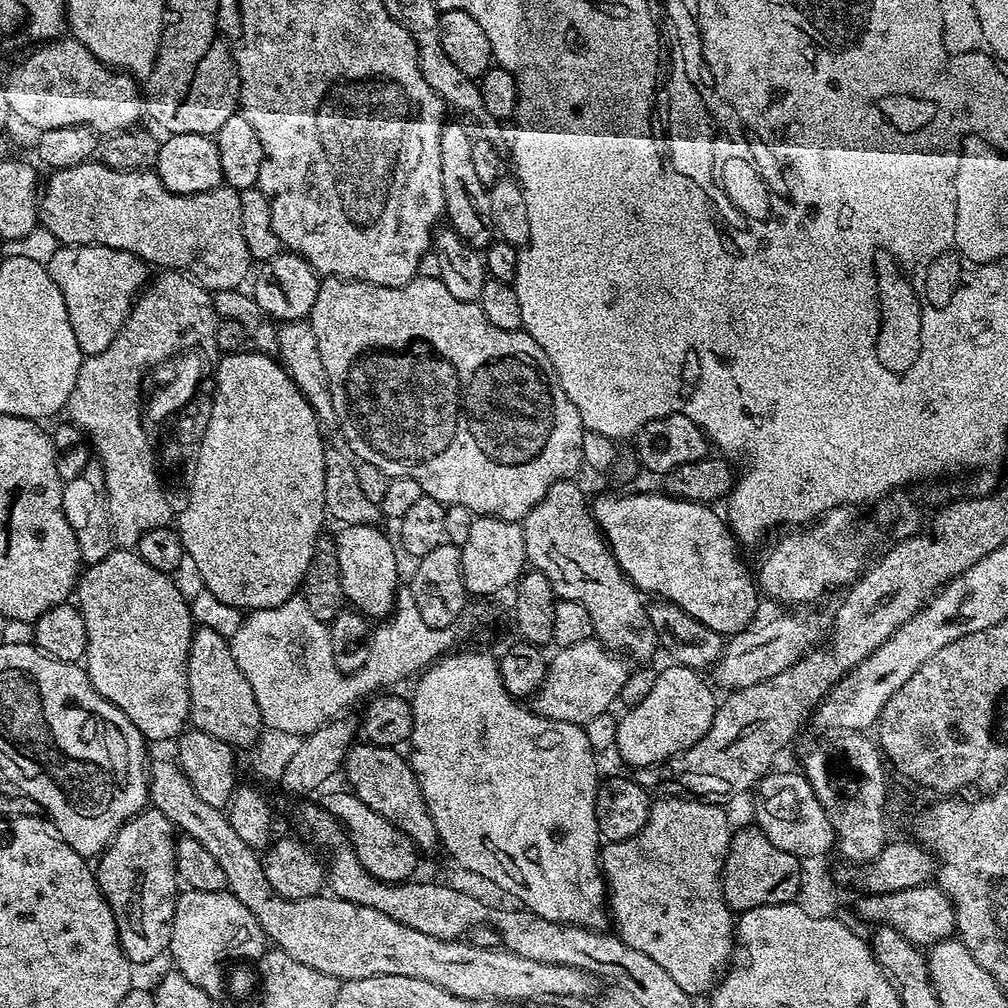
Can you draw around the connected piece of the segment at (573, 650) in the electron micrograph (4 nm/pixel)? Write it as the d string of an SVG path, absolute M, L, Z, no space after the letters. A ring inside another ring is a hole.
M595 638L574 642L574 646L560 648L557 653L556 657L553 655L548 661L544 684L531 697L533 712L558 722L583 726L590 722L590 718L598 718L598 714L609 711L613 707L611 704L615 705L619 701L620 691L630 671L629 661L623 655L605 648Z

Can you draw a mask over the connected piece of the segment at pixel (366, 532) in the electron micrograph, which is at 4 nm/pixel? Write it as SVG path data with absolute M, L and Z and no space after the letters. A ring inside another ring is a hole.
M350 524L341 527L340 536L335 537L344 599L357 612L369 618L391 616L392 609L396 606L397 591L401 587L400 568L396 565L398 548L393 537L391 540L382 529L383 527L374 524L363 524L362 526Z

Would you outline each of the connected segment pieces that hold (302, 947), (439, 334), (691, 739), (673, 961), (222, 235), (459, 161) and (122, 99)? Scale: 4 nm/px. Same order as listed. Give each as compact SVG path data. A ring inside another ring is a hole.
M158 758L149 765L148 793L149 803L161 810L174 828L206 846L207 852L226 874L227 891L236 896L238 902L250 910L250 914L254 914L265 937L275 947L290 954L294 962L302 962L302 966L310 966L342 982L382 974L402 974L422 978L462 998L530 996L542 992L567 993L572 998L578 998L592 992L594 977L574 966L534 962L531 958L518 958L518 954L500 948L482 950L463 939L430 938L430 934L422 934L422 930L414 930L410 926L402 926L402 922L394 922L394 918L386 918L382 910L370 910L370 906L358 906L331 894L311 896L305 900L287 900L277 896L270 882L266 882L261 853L242 842L223 809L207 805L199 798L173 759Z
M417 275L415 280L404 284L401 288L387 288L386 286L378 286L377 284L364 284L361 280L341 280L339 278L328 278L323 281L318 290L318 298L314 301L310 323L314 330L314 335L318 337L318 350L322 353L322 363L326 365L326 378L330 382L330 394L334 402L334 410L336 411L336 424L340 432L344 435L347 451L351 453L357 461L365 460L370 462L370 466L378 466L378 470L382 470L390 478L393 476L409 476L414 478L414 482L418 482L418 486L422 486L422 490L426 496L434 498L439 504L449 505L457 504L458 506L466 506L466 510L470 510L476 516L497 516L503 520L523 521L525 516L530 514L530 510L534 506L538 506L538 502L542 502L542 498L546 494L546 490L550 490L550 486L554 486L554 482L559 480L567 480L575 477L576 471L581 470L583 461L582 440L585 434L584 423L578 414L578 406L574 406L574 402L570 402L570 398L566 398L566 390L562 390L562 386L558 382L558 374L554 370L554 366L550 362L550 358L546 358L546 354L542 350L542 346L538 346L538 342L534 342L534 338L530 338L528 333L521 330L518 332L507 332L506 330L498 330L498 326L494 326L490 322L490 318L486 318L486 314L476 302L458 302L458 298L454 298L454 294L450 294L450 290L446 290L446 286L441 280L434 278L426 278Z
M675 662L669 665L669 668L661 667L657 671L657 680L650 694L638 705L627 709L616 725L614 752L626 763L633 764L636 770L659 766L694 746L714 722L718 696L715 696L713 685L707 679L704 681L695 668Z
M683 795L664 796L653 803L650 818L646 822L646 826L642 826L640 833L634 838L605 843L600 853L600 867L606 881L606 900L610 905L610 920L614 925L615 935L619 936L622 942L626 942L626 946L634 946L634 950L642 950L642 954L646 954L652 961L658 962L658 966L664 967L670 974L670 978L674 978L674 982L678 982L678 986L682 986L682 990L686 990L686 994L690 994L693 998L700 998L703 992L704 995L711 993L734 956L734 913L724 897L722 879L724 859L732 841L734 828L733 825L728 825L728 816L720 808L723 807L719 803L699 798L685 798Z
M89 162L79 164L78 166L70 166L69 168L57 168L49 176L52 177L49 178L48 185L43 185L42 188L38 220L46 230L50 230L50 234L54 234L54 238L61 245L97 244L98 246L106 246L114 250L126 250L130 254L139 256L149 266L157 264L157 269L160 270L175 270L186 273L191 280L198 282L203 288L207 288L213 294L227 288L240 288L243 285L243 280L248 276L248 271L250 271L249 276L253 271L254 261L250 250L246 250L246 241L242 235L242 202L240 201L240 193L234 188L221 186L214 190L206 190L202 194L174 194L170 190L166 190L166 186L162 186L162 182L156 177L155 171L123 172L122 170L114 170L110 166L99 162Z
M445 123L442 130L442 194L447 223L458 234L458 238L465 240L471 248L483 250L489 248L497 235L494 214L490 210L489 188L478 182L470 155L473 139L473 133L468 133L462 125Z
M62 36L45 41L29 52L31 53L9 72L3 83L10 113L16 120L19 119L39 133L63 126L84 125L100 136L124 132L139 125L139 119L144 116L144 103L136 78L119 70L109 69L94 58L94 54L80 40Z

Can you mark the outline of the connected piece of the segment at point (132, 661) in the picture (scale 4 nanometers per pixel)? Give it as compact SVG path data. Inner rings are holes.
M117 550L110 558L83 569L77 581L76 602L86 622L87 654L84 669L91 685L120 710L152 744L175 741L189 723L187 659L194 623L190 608L169 573L154 570L136 550Z

